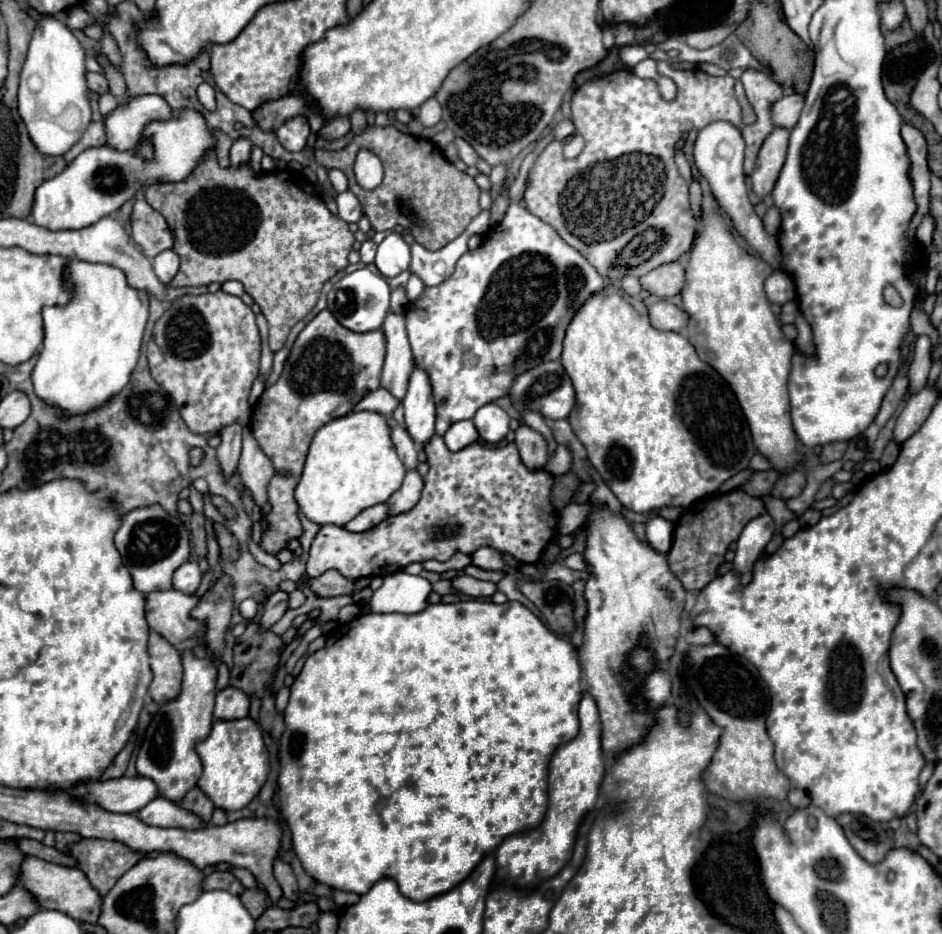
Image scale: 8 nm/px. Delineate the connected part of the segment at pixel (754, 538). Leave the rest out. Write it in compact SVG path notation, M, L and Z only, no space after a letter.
M761 513L759 517L751 519L739 541L737 541L737 551L733 559L733 567L741 573L741 583L749 583L751 579L751 567L757 561L759 553L765 549L765 545L771 541L775 533L775 521L769 513Z

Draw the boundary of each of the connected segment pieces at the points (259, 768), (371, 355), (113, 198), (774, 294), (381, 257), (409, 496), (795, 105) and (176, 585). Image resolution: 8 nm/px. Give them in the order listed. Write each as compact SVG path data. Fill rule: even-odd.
M243 717L237 721L215 721L211 733L197 743L197 753L203 761L203 775L197 787L219 809L243 809L259 793L267 779L269 763L263 735L251 717Z
M323 309L299 333L279 381L265 389L259 397L251 415L251 431L275 467L275 475L269 483L269 503L273 509L267 521L271 531L265 531L261 539L261 547L265 551L277 553L289 539L301 535L301 523L297 517L299 509L293 489L299 483L309 443L319 427L351 413L357 401L379 389L383 359L385 335L381 329L353 333L339 325L337 319Z
M183 111L169 121L153 121L143 133L155 147L155 159L143 161L129 151L115 151L109 145L85 149L65 167L65 171L53 179L47 179L35 191L33 209L29 221L49 231L83 229L97 223L105 215L113 215L127 199L135 197L143 185L153 181L183 181L205 151L213 147L213 135L205 125L205 119L197 111Z
M775 271L765 281L765 293L767 293L767 299L771 303L783 305L785 301L795 299L795 285L793 285L789 275L785 275L781 271Z
M389 233L377 249L375 265L383 277L397 277L409 269L409 245L401 235Z
M417 469L407 471L401 489L395 491L387 501L389 515L397 515L397 513L403 513L403 511L409 511L411 507L415 507L417 501L421 499L423 487L425 487L425 483L423 483L423 477L419 475L419 471Z
M799 93L783 97L773 105L773 123L783 129L793 129L793 125L797 125L797 117L801 115L803 103L805 103L805 97Z
M187 561L173 573L173 589L193 595L201 583L201 569L197 563Z

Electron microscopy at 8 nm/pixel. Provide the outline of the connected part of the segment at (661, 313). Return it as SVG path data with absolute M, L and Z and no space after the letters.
M657 301L647 309L649 309L649 321L655 329L681 331L687 325L687 313L669 301Z

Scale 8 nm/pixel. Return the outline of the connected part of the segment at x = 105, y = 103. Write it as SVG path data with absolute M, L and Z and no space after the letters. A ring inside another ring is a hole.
M105 93L99 97L99 111L103 117L109 117L115 111L115 107L117 107L117 101L111 93Z

